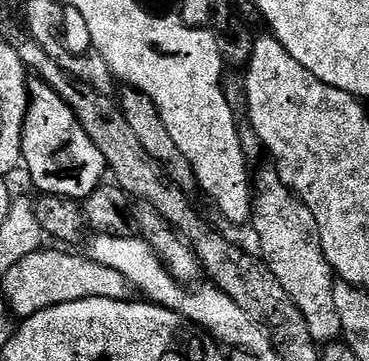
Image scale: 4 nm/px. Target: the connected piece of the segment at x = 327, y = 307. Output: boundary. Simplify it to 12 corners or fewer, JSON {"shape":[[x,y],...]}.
{"shape":[[275,166],[254,175],[250,220],[310,337],[341,338],[337,280],[314,213]]}

